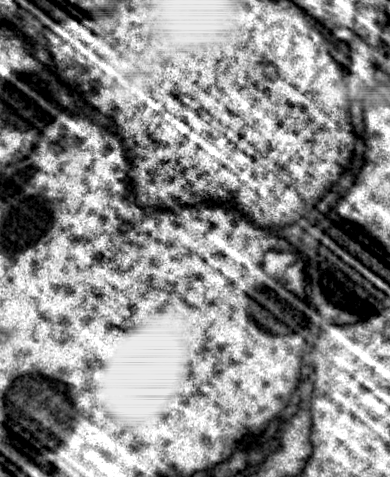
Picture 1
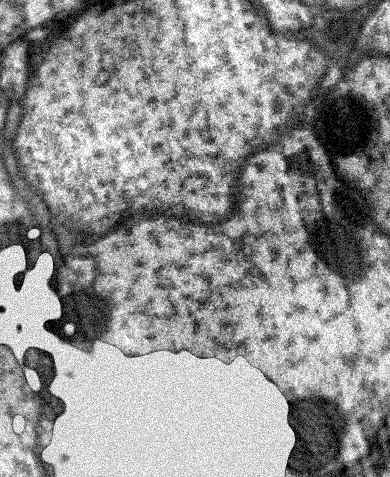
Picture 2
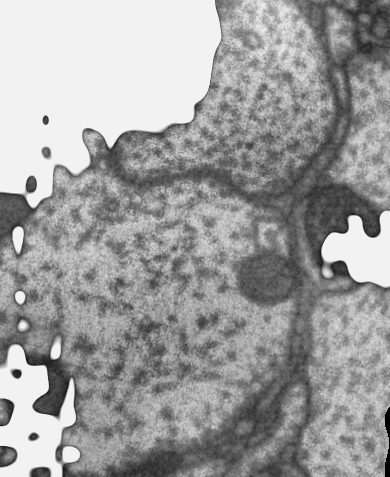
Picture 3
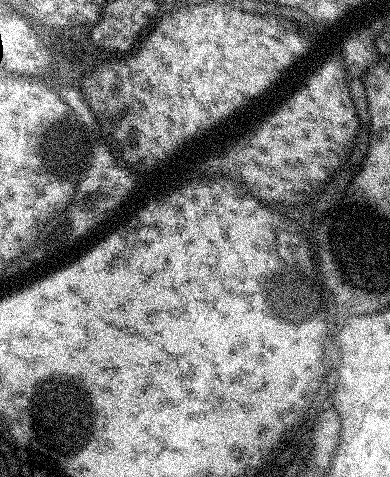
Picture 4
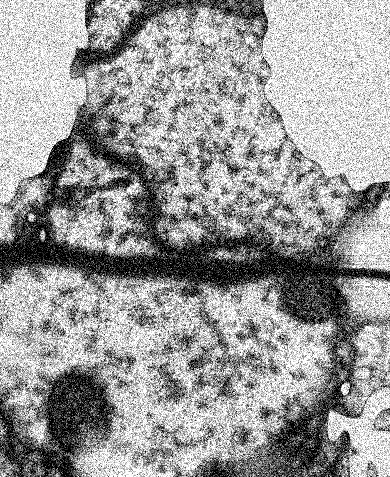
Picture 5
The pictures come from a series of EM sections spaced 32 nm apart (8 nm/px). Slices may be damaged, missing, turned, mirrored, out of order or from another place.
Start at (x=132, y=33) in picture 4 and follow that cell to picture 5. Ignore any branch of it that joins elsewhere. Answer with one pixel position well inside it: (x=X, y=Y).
(x=110, y=17)

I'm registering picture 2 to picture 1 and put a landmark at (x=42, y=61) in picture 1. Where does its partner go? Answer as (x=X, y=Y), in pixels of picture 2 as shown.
(x=332, y=84)

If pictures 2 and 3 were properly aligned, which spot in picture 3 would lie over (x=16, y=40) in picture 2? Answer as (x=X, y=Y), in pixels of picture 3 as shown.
(x=337, y=2)

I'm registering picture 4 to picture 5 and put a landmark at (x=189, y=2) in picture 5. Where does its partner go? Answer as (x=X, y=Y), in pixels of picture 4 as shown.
(x=203, y=3)

